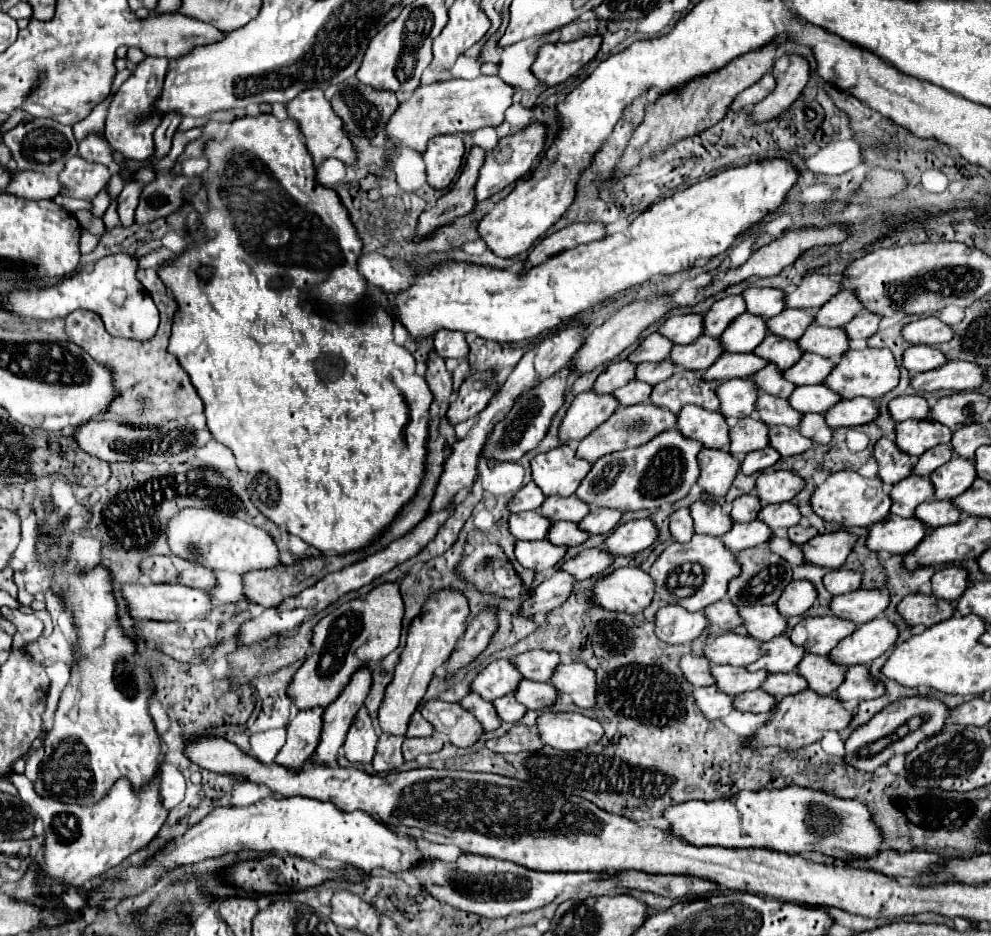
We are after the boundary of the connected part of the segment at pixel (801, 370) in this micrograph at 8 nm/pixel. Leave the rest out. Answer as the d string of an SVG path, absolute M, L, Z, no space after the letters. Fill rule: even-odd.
M804 354L798 364L794 364L790 370L786 370L786 378L794 382L796 386L802 384L820 384L826 380L826 376L834 370L836 362L830 358L822 358L818 354Z

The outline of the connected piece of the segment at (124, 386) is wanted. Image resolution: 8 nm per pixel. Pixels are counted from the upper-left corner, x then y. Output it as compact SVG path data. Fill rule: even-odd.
M138 270L138 280L146 290L150 290L152 300L160 310L160 326L154 338L150 338L148 342L112 338L102 326L102 320L88 310L76 310L66 318L66 334L74 344L82 346L94 360L104 362L114 370L114 386L118 386L120 396L118 402L110 406L110 412L128 420L134 426L156 426L160 422L182 420L194 412L200 412L204 410L204 404L192 382L188 382L188 374L178 364L176 356L166 350L172 332L172 322L178 312L176 300L166 294L166 286L162 286L162 280L156 270Z

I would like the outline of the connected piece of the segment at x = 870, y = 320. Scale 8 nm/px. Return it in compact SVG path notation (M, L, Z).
M864 310L862 314L858 314L856 318L850 320L850 326L846 326L846 332L850 336L850 346L856 348L856 343L861 339L869 339L878 332L878 324L880 324L882 316L880 314L872 314L868 310Z

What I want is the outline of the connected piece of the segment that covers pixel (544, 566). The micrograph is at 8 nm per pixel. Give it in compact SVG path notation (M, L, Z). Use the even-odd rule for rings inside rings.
M532 540L532 542L516 542L516 560L524 568L532 568L536 572L544 572L550 568L556 568L562 560L564 554L568 552L568 546L556 546L544 540Z

